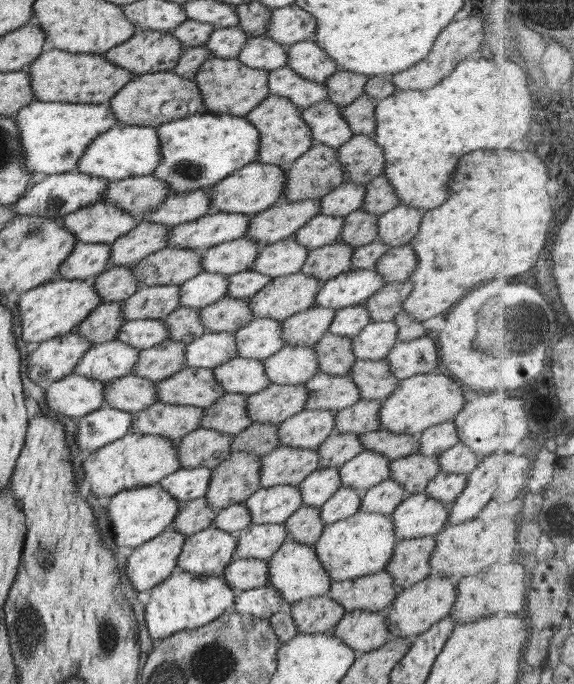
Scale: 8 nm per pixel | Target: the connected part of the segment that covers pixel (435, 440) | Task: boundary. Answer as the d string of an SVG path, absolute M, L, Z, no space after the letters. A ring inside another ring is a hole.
M446 421L427 428L419 435L419 452L426 456L439 455L459 441L455 421Z

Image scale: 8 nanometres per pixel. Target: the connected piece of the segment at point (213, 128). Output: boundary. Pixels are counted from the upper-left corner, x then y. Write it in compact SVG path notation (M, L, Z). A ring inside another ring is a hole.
M206 111L161 124L156 129L162 153L152 175L164 181L174 194L211 190L235 170L254 162L258 154L258 129L244 116Z

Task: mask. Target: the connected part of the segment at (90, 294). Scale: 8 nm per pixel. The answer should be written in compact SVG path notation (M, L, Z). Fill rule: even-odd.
M67 278L53 279L36 288L27 290L16 296L16 314L22 324L21 339L31 347L75 331L79 322L85 319L94 308L102 304L99 294L93 287L93 280L68 280Z

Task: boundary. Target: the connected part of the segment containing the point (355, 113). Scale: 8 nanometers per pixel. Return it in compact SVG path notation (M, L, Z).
M367 94L360 95L341 110L341 117L348 123L354 135L373 136L376 128L374 109L377 102Z

